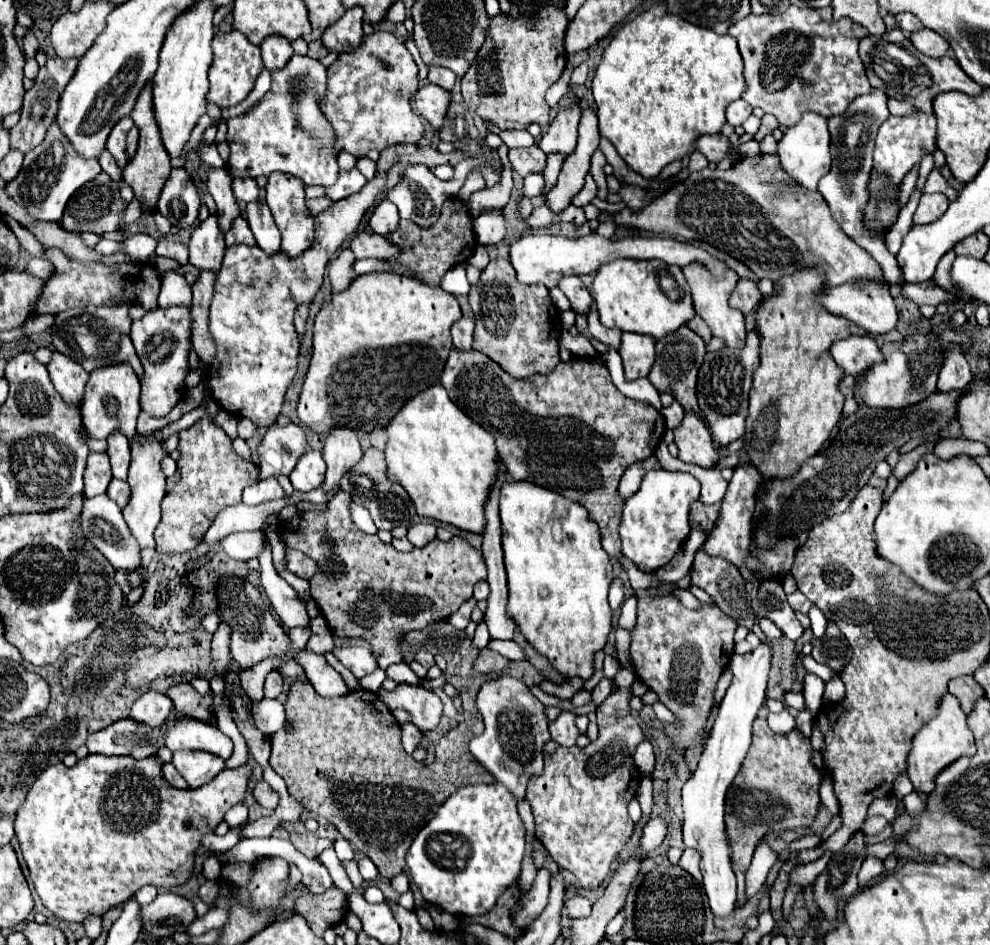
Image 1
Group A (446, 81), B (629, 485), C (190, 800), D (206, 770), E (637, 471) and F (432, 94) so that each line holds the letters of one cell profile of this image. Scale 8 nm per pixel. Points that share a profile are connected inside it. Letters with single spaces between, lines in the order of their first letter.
A
B E
C
D
F

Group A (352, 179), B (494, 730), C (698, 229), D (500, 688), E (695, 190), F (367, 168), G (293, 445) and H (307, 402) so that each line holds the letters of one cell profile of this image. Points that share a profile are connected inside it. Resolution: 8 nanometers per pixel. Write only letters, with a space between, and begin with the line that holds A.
A
B D
C E
F
G
H

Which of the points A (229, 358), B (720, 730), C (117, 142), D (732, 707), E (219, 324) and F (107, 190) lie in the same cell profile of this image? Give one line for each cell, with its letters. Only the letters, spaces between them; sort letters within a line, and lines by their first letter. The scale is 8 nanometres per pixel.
A E
B D
C
F

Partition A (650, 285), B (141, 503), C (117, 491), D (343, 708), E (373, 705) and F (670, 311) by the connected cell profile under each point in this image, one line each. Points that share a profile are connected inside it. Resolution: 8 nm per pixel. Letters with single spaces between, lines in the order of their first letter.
A F
B
C
D E

